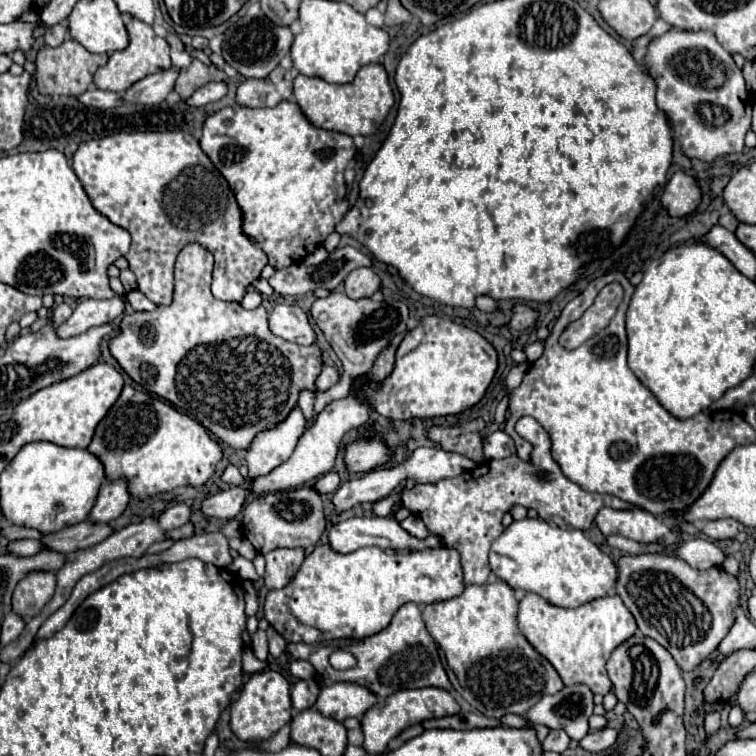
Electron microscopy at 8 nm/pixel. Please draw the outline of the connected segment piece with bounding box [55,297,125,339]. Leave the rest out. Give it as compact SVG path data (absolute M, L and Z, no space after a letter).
M119 297L105 299L105 301L99 301L99 299L83 299L75 307L73 315L65 323L61 323L55 331L63 339L75 337L75 335L85 333L91 327L103 325L105 321L113 321L113 319L121 317L123 311L125 311L125 303Z

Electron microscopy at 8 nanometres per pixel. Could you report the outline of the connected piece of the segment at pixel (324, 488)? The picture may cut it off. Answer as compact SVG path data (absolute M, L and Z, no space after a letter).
M333 471L325 473L325 475L319 477L319 481L315 483L315 489L317 489L319 493L333 493L337 487L339 487L339 475L333 473Z

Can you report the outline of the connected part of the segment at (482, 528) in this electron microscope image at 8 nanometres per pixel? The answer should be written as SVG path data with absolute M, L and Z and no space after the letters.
M539 425L529 461L509 455L505 459L487 461L455 479L415 485L413 489L403 491L401 505L407 507L411 515L417 515L431 533L441 535L447 547L459 551L465 585L483 585L487 581L487 575L491 573L488 560L491 543L504 531L502 518L515 505L533 507L541 519L559 527L571 525L581 531L587 531L593 517L603 507L635 509L635 505L621 501L619 497L583 491L561 473L559 465L551 459L549 449L551 441L547 439L547 431Z

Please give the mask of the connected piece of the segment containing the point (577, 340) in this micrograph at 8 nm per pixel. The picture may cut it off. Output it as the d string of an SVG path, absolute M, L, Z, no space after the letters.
M619 283L605 285L599 291L595 303L577 321L571 321L565 327L565 331L559 337L559 343L565 349L577 349L579 345L583 345L613 319L621 299L623 299L623 287Z

